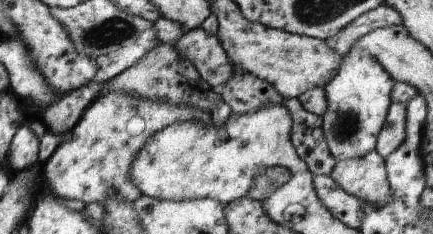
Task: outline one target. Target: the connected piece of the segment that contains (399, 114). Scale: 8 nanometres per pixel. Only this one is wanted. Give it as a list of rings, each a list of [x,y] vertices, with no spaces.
[[[392,103],[389,106],[384,126],[378,133],[375,149],[386,158],[392,154],[406,136],[407,103]]]

